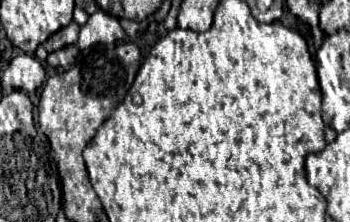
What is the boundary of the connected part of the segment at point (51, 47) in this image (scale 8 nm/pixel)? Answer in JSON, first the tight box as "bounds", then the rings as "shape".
{"bounds":[43,21,80,53],"shape":[[[73,21],[71,25],[59,29],[55,35],[51,35],[51,37],[43,43],[43,46],[48,53],[51,53],[53,51],[59,51],[59,49],[63,49],[63,47],[67,47],[67,45],[73,45],[73,43],[77,43],[79,30],[80,26]]]}

